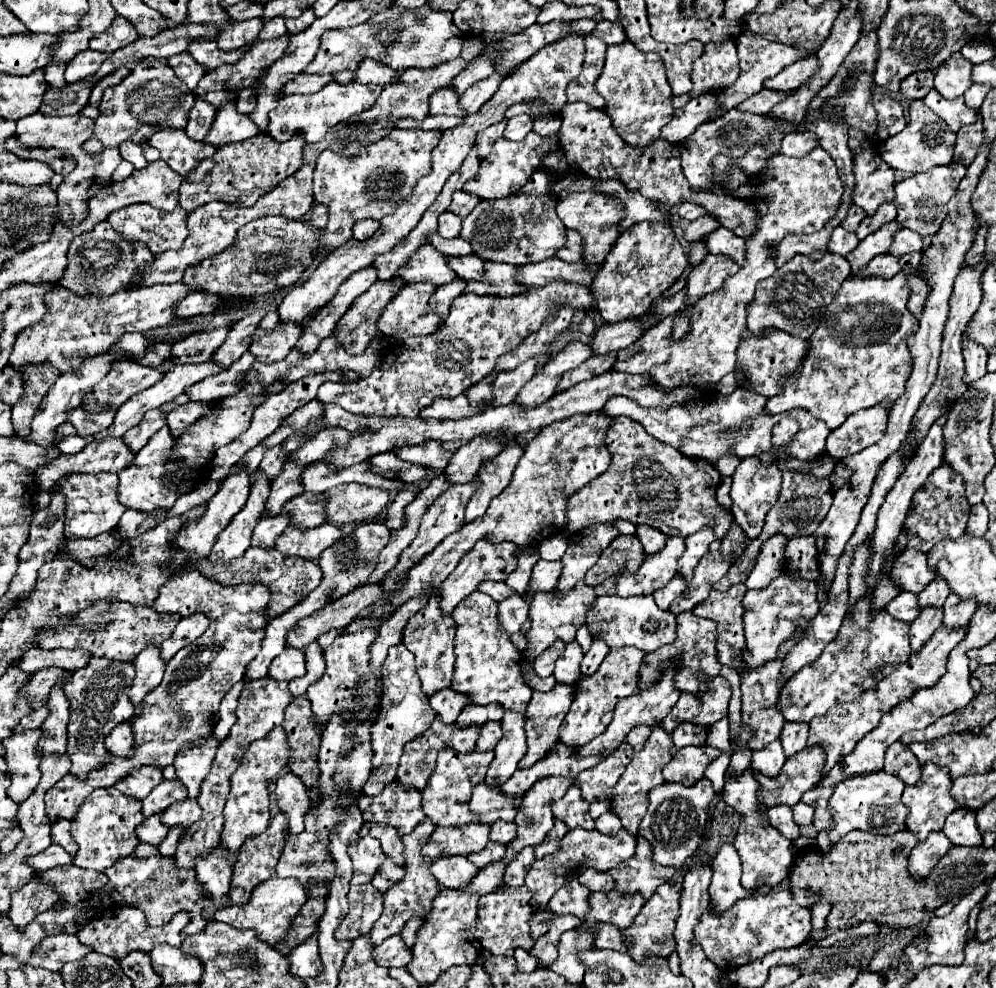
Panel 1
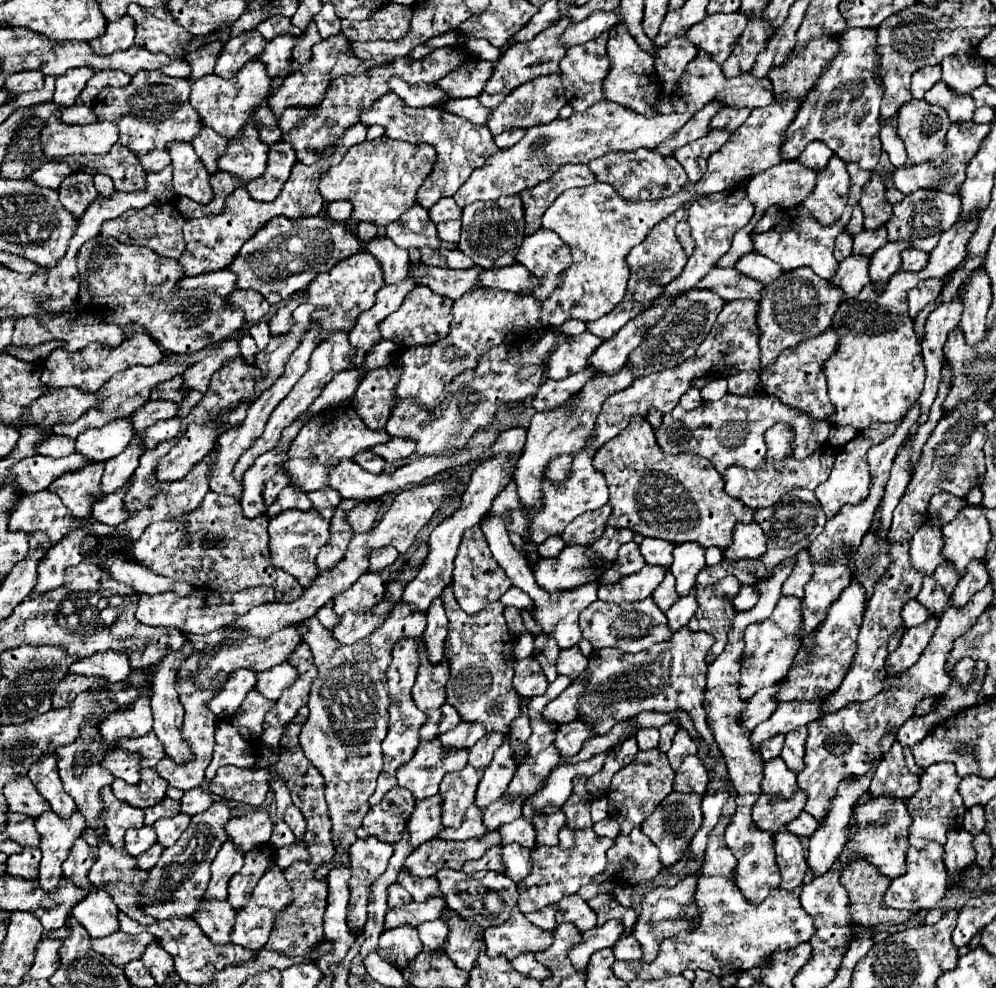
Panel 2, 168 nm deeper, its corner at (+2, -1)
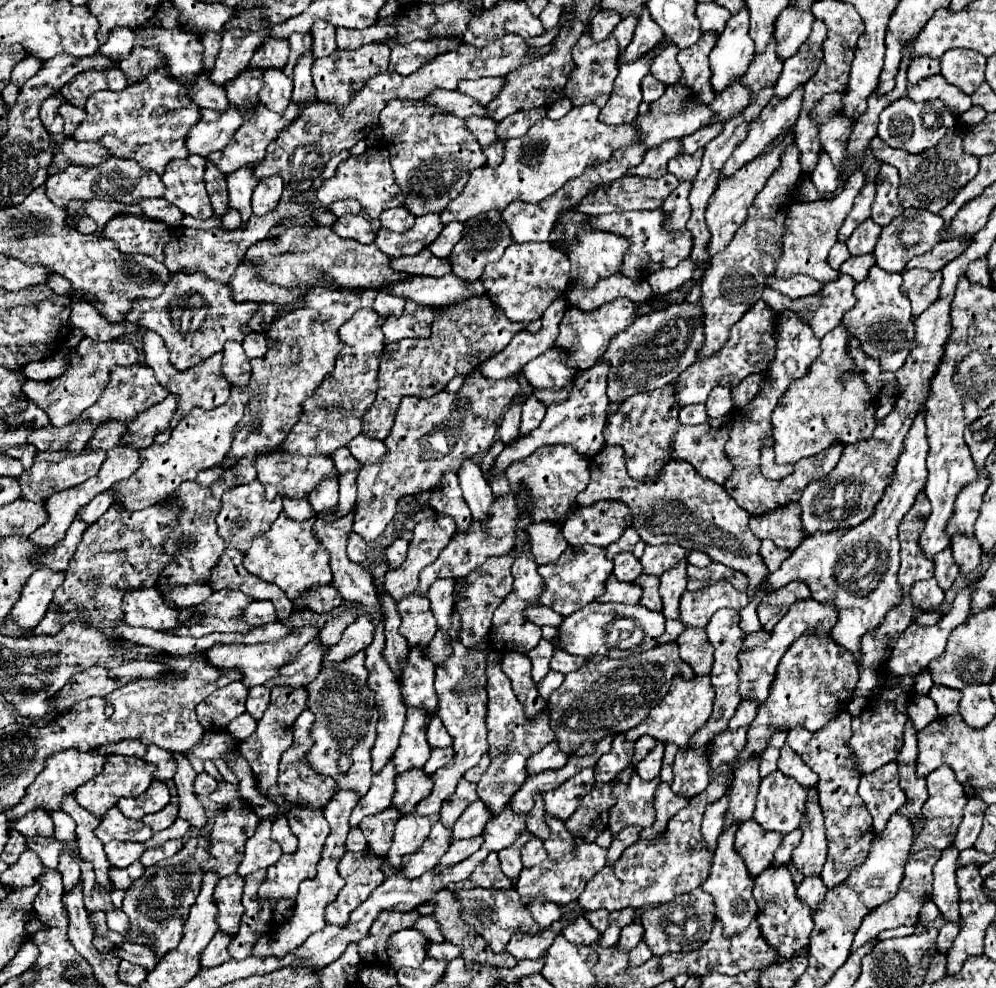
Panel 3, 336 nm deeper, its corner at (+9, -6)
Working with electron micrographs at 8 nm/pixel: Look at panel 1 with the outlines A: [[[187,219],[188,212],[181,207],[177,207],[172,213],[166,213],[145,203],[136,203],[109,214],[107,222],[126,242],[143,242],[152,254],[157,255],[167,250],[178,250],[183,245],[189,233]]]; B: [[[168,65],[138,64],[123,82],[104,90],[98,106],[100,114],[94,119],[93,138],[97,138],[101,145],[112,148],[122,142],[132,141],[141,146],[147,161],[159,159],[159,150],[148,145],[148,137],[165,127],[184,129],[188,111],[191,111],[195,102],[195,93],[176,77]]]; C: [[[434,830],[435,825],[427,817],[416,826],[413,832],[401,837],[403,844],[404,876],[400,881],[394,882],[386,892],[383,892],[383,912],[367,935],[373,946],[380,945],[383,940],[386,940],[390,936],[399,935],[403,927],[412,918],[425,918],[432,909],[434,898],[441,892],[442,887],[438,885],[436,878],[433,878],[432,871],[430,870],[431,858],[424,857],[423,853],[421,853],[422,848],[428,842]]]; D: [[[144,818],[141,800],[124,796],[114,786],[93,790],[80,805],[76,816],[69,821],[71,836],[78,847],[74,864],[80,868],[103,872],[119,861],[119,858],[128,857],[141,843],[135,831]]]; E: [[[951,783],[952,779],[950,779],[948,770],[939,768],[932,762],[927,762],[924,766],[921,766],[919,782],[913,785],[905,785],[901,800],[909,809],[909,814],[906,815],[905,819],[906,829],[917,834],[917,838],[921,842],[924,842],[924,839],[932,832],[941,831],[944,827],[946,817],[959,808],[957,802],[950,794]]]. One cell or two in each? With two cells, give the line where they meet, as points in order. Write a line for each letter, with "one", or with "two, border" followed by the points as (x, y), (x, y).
A: one
B: one
C: one
D: one
E: one

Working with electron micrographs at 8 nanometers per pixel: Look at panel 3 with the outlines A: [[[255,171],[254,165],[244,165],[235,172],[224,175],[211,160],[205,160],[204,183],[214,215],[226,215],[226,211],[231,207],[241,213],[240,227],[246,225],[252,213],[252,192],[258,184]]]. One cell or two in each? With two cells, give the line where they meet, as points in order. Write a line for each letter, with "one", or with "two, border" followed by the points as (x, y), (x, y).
A: two, border (225, 175), (224, 180), (229, 206)

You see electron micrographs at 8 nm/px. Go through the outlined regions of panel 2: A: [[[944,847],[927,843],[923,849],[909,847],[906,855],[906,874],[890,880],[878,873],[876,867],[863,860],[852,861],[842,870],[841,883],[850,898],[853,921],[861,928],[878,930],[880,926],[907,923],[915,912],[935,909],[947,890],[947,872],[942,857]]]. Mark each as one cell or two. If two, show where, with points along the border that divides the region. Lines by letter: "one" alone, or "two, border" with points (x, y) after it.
A: two, border (891, 880), (883, 894), (881, 903), (886, 907), (914, 912)

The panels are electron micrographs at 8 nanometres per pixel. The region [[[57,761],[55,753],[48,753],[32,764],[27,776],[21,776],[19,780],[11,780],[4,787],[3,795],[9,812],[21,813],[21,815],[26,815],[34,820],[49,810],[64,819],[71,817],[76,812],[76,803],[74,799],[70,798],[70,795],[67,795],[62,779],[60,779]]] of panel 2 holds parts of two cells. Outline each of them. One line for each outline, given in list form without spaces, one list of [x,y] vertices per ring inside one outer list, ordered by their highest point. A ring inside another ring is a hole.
[[[55,753],[42,756],[27,772],[27,776],[34,782],[42,798],[46,799],[51,811],[64,819],[71,817],[77,810],[74,799],[67,795],[57,764]]]
[[[21,776],[19,780],[11,780],[4,787],[3,795],[11,813],[21,813],[35,820],[43,812],[51,810],[46,799],[42,798],[38,788],[28,776]]]

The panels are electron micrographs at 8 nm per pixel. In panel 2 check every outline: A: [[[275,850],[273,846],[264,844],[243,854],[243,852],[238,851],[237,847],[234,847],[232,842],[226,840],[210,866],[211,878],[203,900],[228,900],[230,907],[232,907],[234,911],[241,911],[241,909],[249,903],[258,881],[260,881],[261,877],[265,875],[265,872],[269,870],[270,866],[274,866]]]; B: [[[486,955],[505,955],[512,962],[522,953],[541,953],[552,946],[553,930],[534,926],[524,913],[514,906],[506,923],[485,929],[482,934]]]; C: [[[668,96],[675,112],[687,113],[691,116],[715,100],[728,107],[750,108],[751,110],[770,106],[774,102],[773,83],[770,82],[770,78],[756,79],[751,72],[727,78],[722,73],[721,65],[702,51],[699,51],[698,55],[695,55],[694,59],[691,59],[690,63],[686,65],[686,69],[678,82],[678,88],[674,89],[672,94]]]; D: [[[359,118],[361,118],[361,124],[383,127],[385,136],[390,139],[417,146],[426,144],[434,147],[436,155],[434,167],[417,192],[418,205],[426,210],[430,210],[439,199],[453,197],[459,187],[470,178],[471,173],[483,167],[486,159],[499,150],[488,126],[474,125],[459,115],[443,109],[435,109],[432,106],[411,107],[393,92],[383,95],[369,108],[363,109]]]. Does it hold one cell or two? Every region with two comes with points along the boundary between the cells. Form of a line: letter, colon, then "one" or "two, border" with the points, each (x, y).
A: two, border (244, 854), (242, 865), (227, 883), (227, 899)
B: one
C: one
D: one

